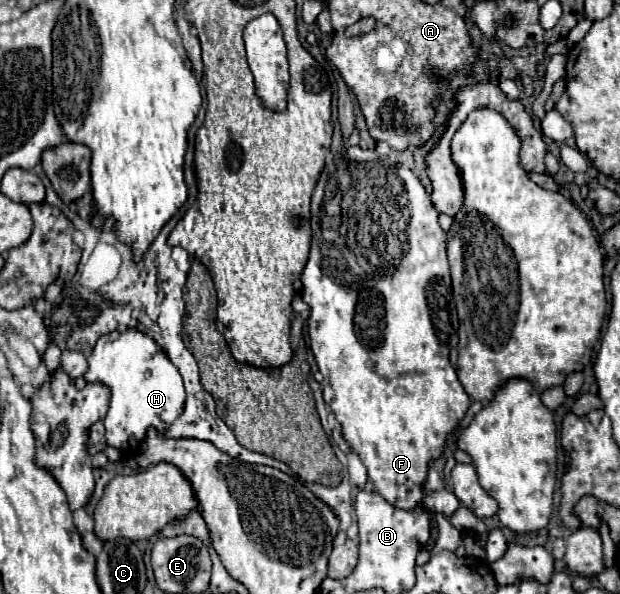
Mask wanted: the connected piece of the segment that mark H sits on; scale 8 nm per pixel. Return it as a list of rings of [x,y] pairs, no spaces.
[[[137,329],[111,331],[103,335],[89,355],[85,379],[89,383],[105,383],[111,389],[111,405],[105,417],[107,443],[123,455],[135,455],[149,425],[165,431],[183,411],[183,381],[165,351],[147,333]]]

